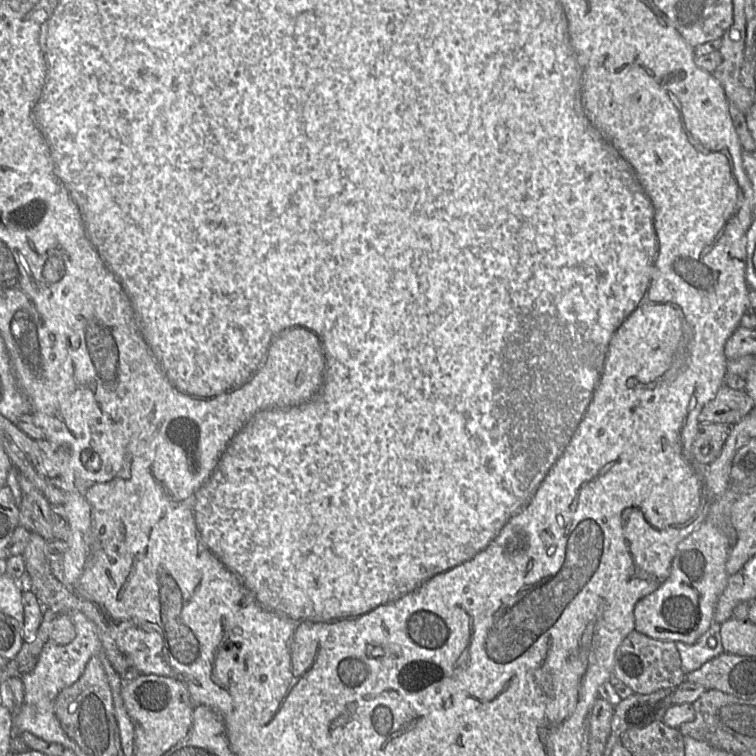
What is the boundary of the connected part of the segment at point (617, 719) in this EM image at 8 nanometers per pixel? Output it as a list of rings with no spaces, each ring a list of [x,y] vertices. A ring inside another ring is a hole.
[[[665,688],[645,695],[634,693],[622,699],[614,707],[609,736],[621,736],[628,729],[662,720],[666,710],[673,705],[671,698],[674,689]]]

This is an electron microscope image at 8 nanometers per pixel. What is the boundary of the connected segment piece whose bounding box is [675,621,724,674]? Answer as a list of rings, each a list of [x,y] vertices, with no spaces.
[[[713,621],[709,630],[694,644],[675,642],[685,674],[700,668],[704,663],[724,652],[720,628],[721,623]]]

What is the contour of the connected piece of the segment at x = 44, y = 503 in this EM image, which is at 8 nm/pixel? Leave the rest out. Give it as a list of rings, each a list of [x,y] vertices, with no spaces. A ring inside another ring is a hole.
[[[19,473],[18,481],[21,489],[18,525],[41,535],[46,541],[54,539],[49,501],[23,474]]]

